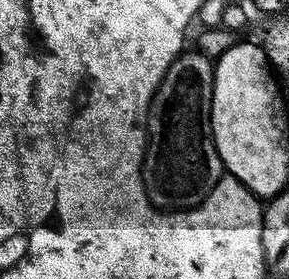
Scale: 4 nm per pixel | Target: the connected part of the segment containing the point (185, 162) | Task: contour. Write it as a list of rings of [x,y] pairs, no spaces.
[[[185,49],[172,60],[148,107],[144,189],[157,208],[187,211],[204,202],[225,174],[212,136],[214,63],[197,49]]]

